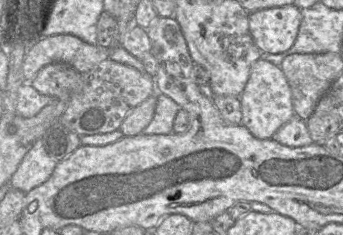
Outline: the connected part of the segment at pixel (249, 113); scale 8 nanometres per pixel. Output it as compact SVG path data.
M256 60L250 69L249 79L240 95L242 125L258 139L270 139L295 116L292 92L280 66L264 60Z

